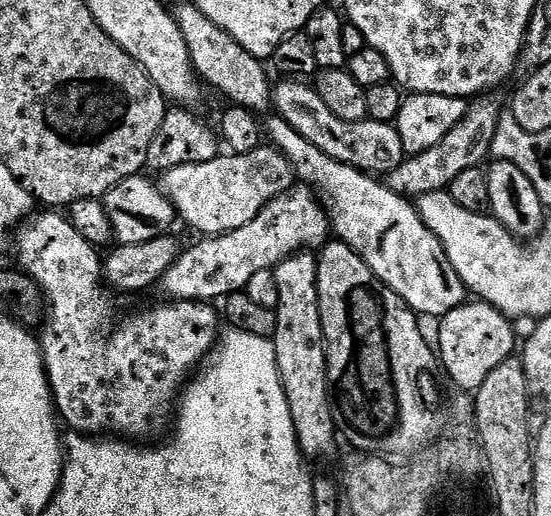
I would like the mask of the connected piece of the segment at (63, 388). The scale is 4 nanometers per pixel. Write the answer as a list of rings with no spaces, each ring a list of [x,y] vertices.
[[[39,212],[31,216],[16,230],[17,264],[21,272],[29,273],[42,288],[48,306],[48,316],[40,329],[40,344],[57,416],[65,424],[67,421],[74,428],[71,430],[78,435],[142,433],[149,427],[150,420],[173,399],[174,392],[176,397],[183,388],[184,382],[191,376],[190,368],[213,350],[220,336],[219,310],[217,313],[213,304],[197,301],[166,303],[170,305],[144,317],[130,318],[107,341],[101,341],[98,336],[106,325],[106,301],[102,298],[104,285],[100,278],[104,273],[104,265],[100,257],[98,261],[99,250],[86,242],[84,235],[72,227],[69,219],[58,214],[61,212],[42,212],[46,213]]]

